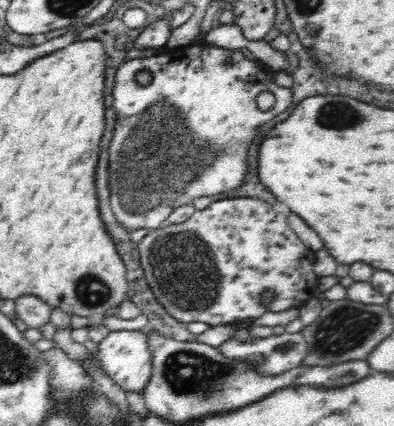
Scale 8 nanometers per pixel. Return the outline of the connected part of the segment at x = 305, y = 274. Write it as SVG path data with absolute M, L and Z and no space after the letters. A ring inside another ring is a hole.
M232 197L223 198L211 202L206 208L196 210L190 219L184 223L164 225L163 227L155 227L147 230L147 235L139 242L140 264L144 271L146 285L152 290L154 298L160 307L164 307L166 312L172 318L179 322L192 323L192 321L200 321L209 326L217 326L220 324L234 324L242 319L258 319L266 312L281 312L291 308L300 308L315 297L318 291L319 278L314 272L314 251L306 249L302 245L302 241L298 239L296 233L288 227L288 219L284 213L280 213L278 209L274 209L274 204L265 201L261 197ZM264 293L270 293L270 299L264 299Z

